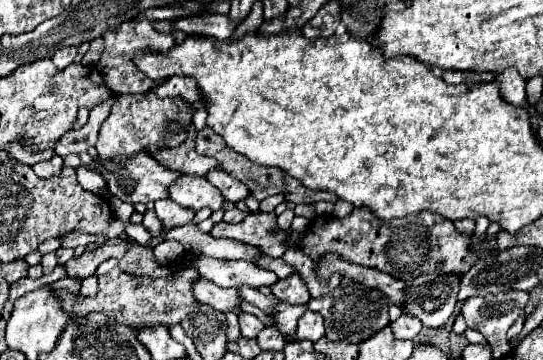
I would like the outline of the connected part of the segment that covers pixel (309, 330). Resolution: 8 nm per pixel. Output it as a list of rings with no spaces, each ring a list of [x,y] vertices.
[[[305,311],[299,317],[297,323],[297,339],[309,339],[309,341],[317,341],[325,335],[325,327],[323,327],[323,317],[315,311]]]

